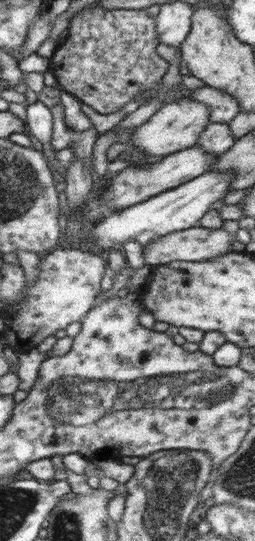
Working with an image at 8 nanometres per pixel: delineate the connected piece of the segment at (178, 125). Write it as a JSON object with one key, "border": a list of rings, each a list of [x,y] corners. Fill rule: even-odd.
{"border":[[[177,97],[159,107],[148,120],[135,127],[131,134],[130,145],[138,147],[147,155],[172,154],[194,146],[210,122],[207,104]]]}

